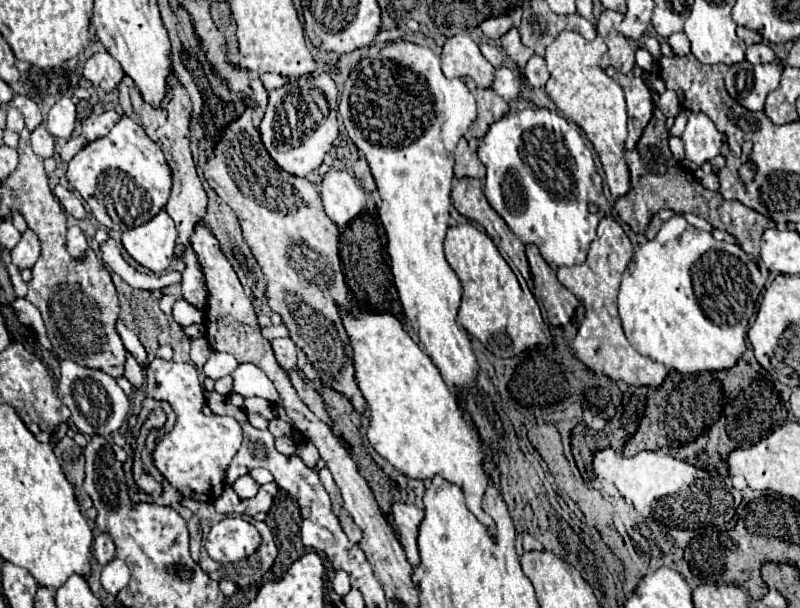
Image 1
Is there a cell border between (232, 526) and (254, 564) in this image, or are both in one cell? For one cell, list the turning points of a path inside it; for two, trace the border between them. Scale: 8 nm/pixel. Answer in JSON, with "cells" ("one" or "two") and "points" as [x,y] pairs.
{"cells":"two","points":[[203,545],[211,559],[219,563],[234,564],[234,562],[246,559],[259,548],[261,536],[257,529]]}

